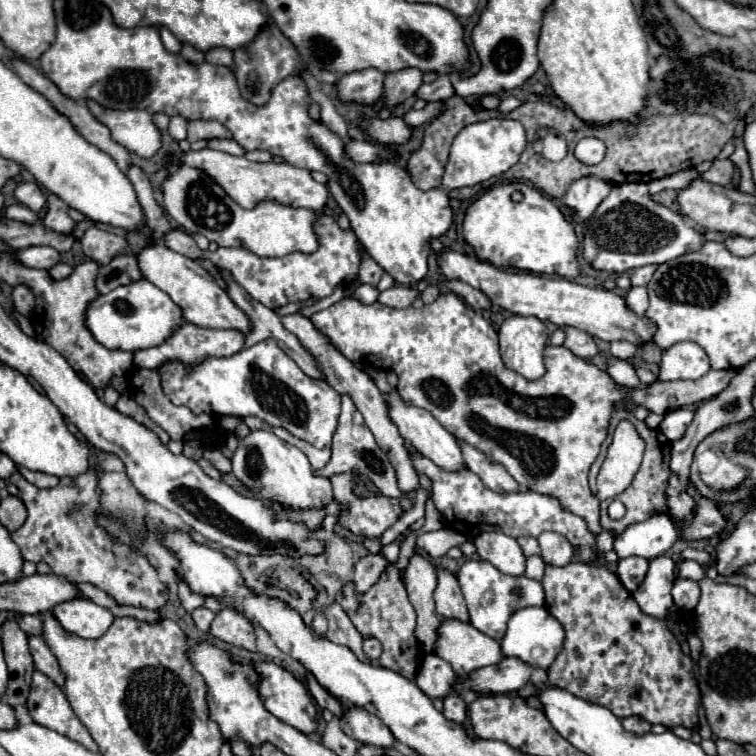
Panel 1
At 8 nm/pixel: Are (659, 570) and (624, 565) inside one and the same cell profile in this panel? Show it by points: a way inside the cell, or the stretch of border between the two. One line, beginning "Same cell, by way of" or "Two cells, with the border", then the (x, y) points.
Two cells, with the border (632, 593), (634, 593), (641, 586), (641, 583), (644, 581), (644, 578), (646, 577), (646, 572), (648, 572), (649, 570), (650, 561)

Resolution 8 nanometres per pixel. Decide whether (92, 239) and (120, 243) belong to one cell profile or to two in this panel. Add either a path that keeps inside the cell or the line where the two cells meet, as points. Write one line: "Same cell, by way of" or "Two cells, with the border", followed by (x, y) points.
Same cell, by way of (106, 237)

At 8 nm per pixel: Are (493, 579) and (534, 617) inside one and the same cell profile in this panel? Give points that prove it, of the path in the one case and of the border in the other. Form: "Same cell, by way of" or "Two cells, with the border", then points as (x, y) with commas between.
Two cells, with the border (501, 643), (506, 635), (509, 619), (514, 612), (522, 608), (529, 608), (530, 606), (545, 607)

